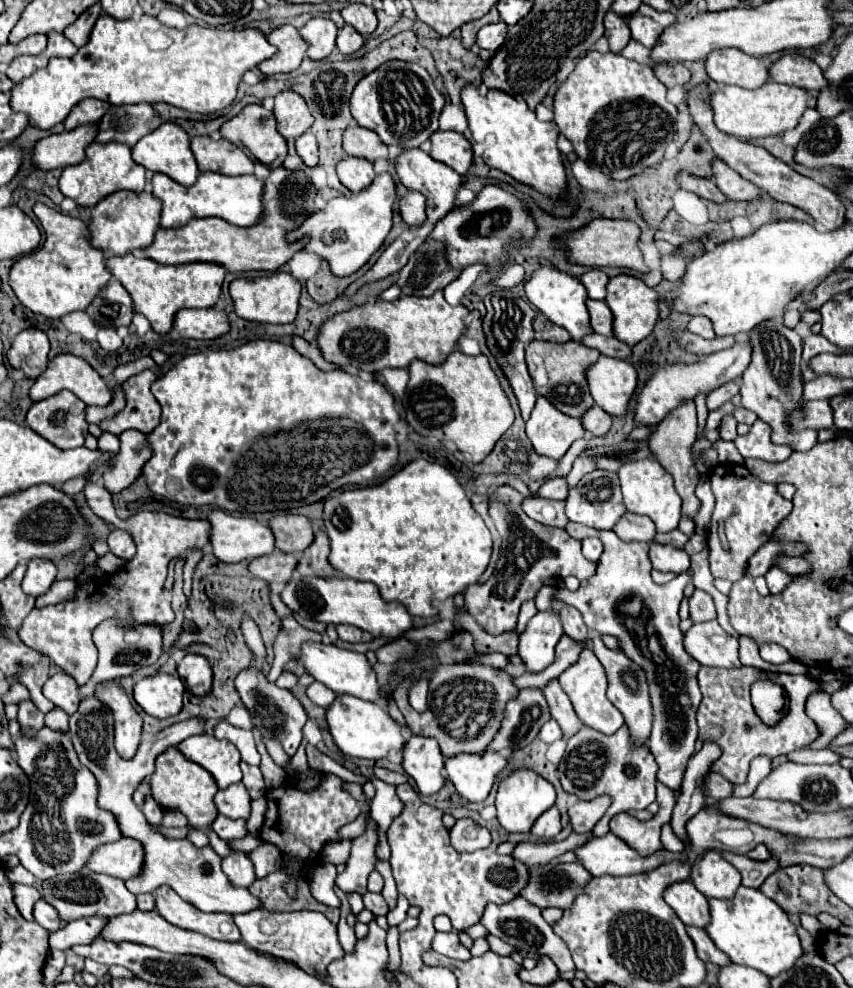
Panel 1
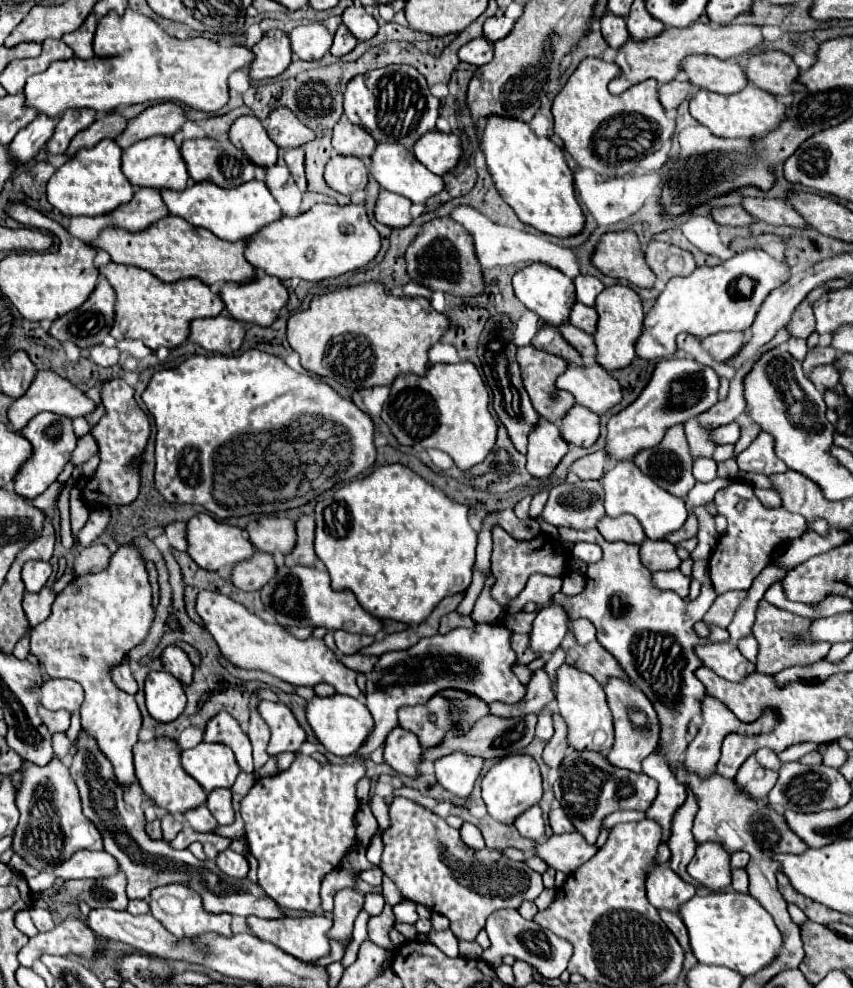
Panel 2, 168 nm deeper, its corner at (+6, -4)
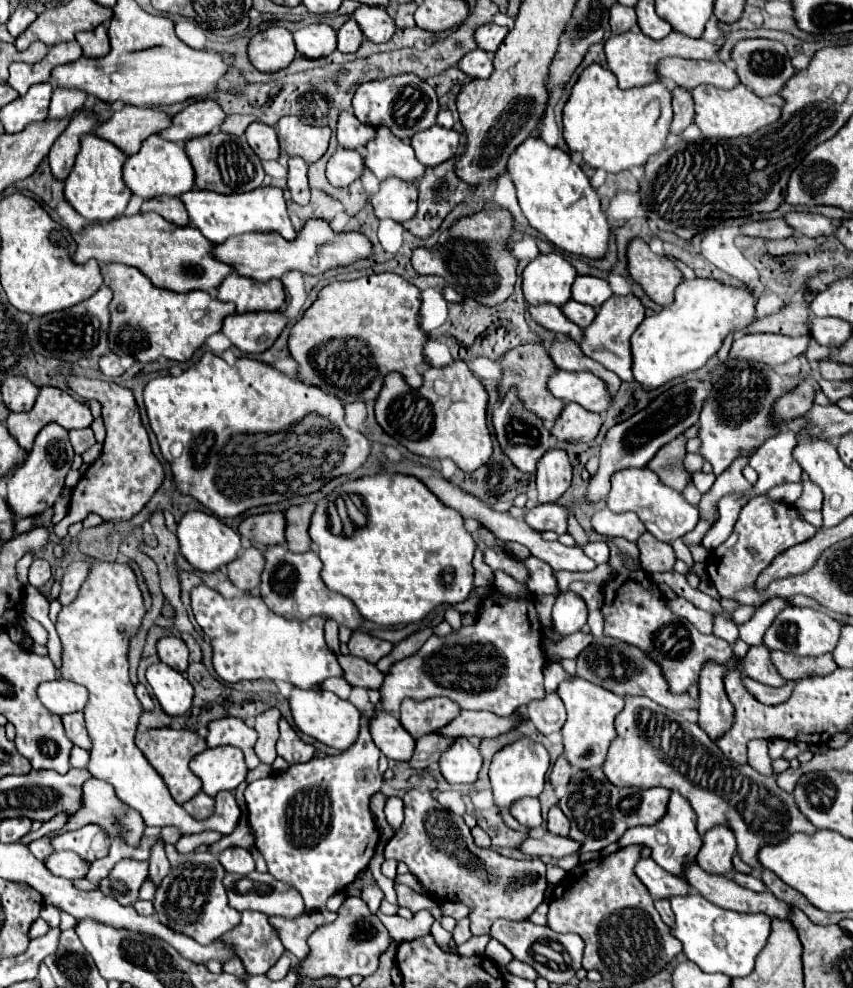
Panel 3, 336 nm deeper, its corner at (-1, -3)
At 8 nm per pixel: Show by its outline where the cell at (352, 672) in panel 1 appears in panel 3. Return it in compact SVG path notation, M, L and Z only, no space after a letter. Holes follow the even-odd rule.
M198 585L190 591L192 613L212 645L212 663L216 675L226 683L244 679L288 681L300 689L312 689L328 677L340 677L342 669L336 655L324 641L324 617L306 621L286 621L270 611L260 597L250 593L226 599L218 591Z

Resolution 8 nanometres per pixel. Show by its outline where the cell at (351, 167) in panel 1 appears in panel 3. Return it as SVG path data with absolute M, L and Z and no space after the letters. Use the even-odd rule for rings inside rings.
M338 147L326 165L326 177L334 187L346 187L362 175L364 161L354 149Z

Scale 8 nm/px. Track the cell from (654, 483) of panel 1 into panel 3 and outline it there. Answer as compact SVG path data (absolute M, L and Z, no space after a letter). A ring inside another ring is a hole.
M622 469L622 471L614 473L612 491L608 495L608 509L614 513L634 511L642 519L646 529L658 541L664 541L664 543L684 537L686 533L690 533L696 527L696 523L700 519L698 509L694 505L690 505L678 491L666 489L666 485L662 485L662 481L658 481L658 475L650 469Z

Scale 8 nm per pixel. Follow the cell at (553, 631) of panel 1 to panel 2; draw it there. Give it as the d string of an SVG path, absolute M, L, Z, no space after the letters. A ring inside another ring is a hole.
M555 604L545 606L533 620L533 630L529 634L529 650L535 652L537 656L555 652L561 646L567 626L569 618L561 606Z

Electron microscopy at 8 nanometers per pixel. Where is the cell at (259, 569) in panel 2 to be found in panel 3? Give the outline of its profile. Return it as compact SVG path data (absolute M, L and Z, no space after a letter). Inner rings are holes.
M242 549L234 561L226 565L226 575L242 591L252 591L260 585L262 575L262 551L258 549Z

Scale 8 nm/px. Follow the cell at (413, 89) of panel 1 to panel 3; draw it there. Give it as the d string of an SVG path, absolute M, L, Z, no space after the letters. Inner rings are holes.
M398 75L398 77L386 77L380 81L362 83L354 93L354 115L362 123L370 125L388 125L390 131L400 137L402 141L408 141L414 133L424 131L436 123L436 113L440 109L436 91L420 77L414 75Z

